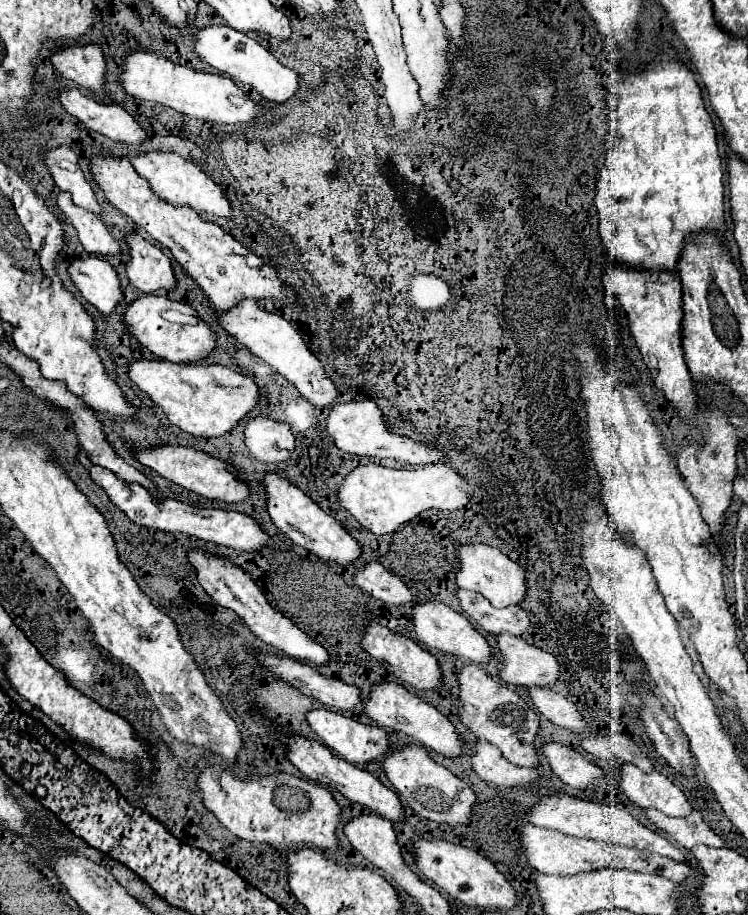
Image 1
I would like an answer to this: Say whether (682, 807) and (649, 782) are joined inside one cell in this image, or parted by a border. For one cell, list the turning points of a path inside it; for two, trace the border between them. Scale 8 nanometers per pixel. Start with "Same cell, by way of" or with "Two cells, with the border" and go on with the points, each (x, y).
Same cell, by way of (675, 793)

